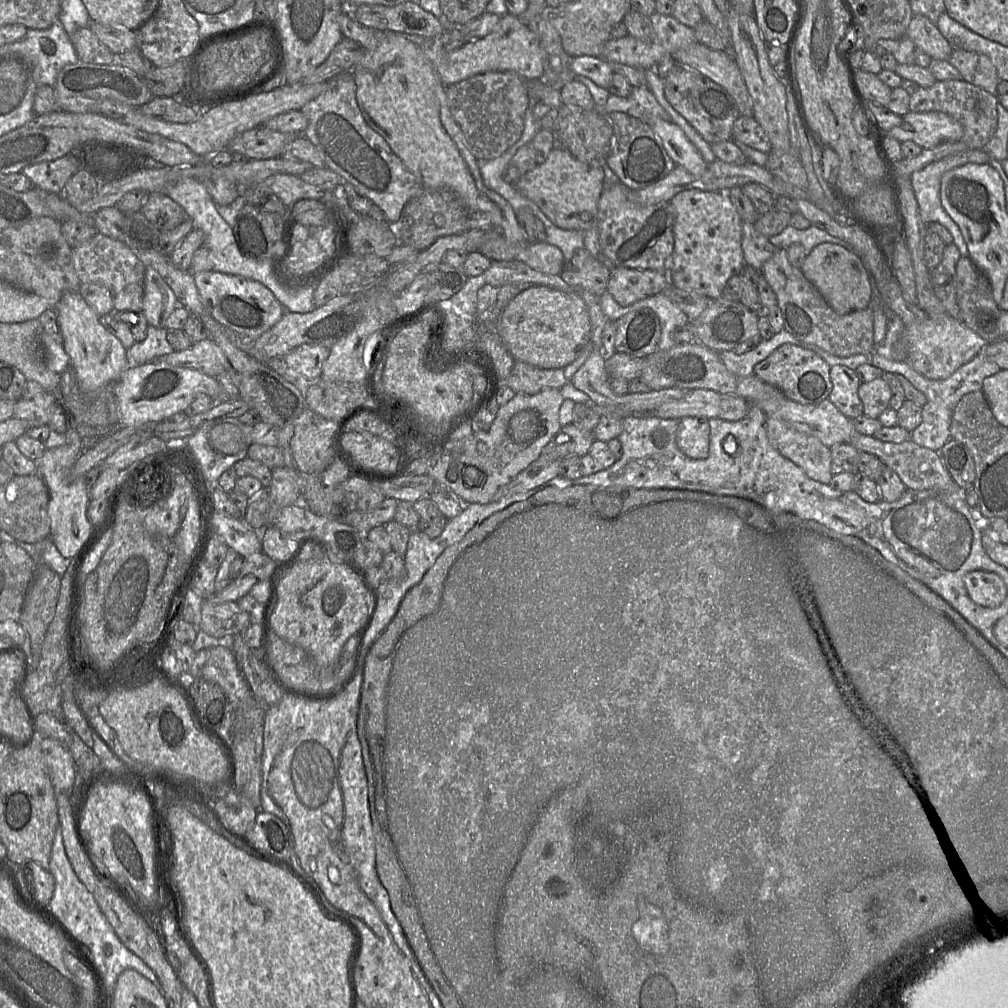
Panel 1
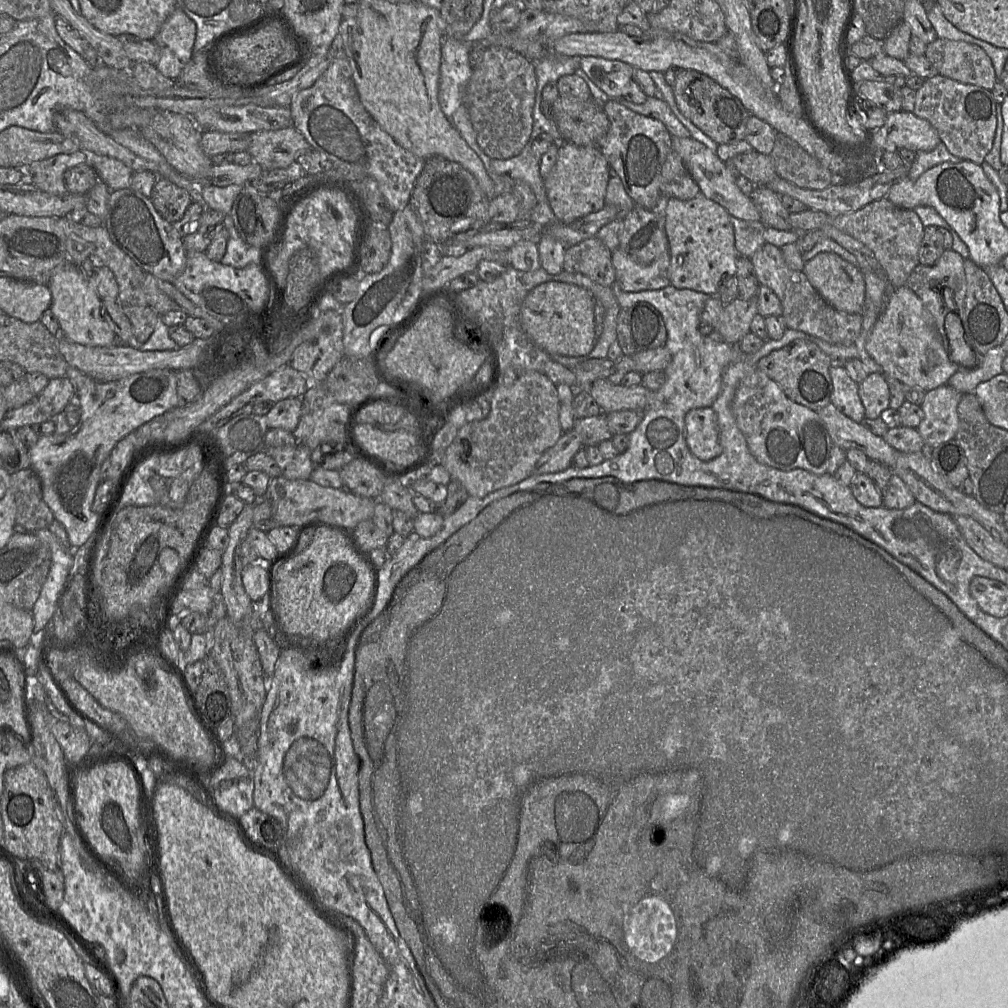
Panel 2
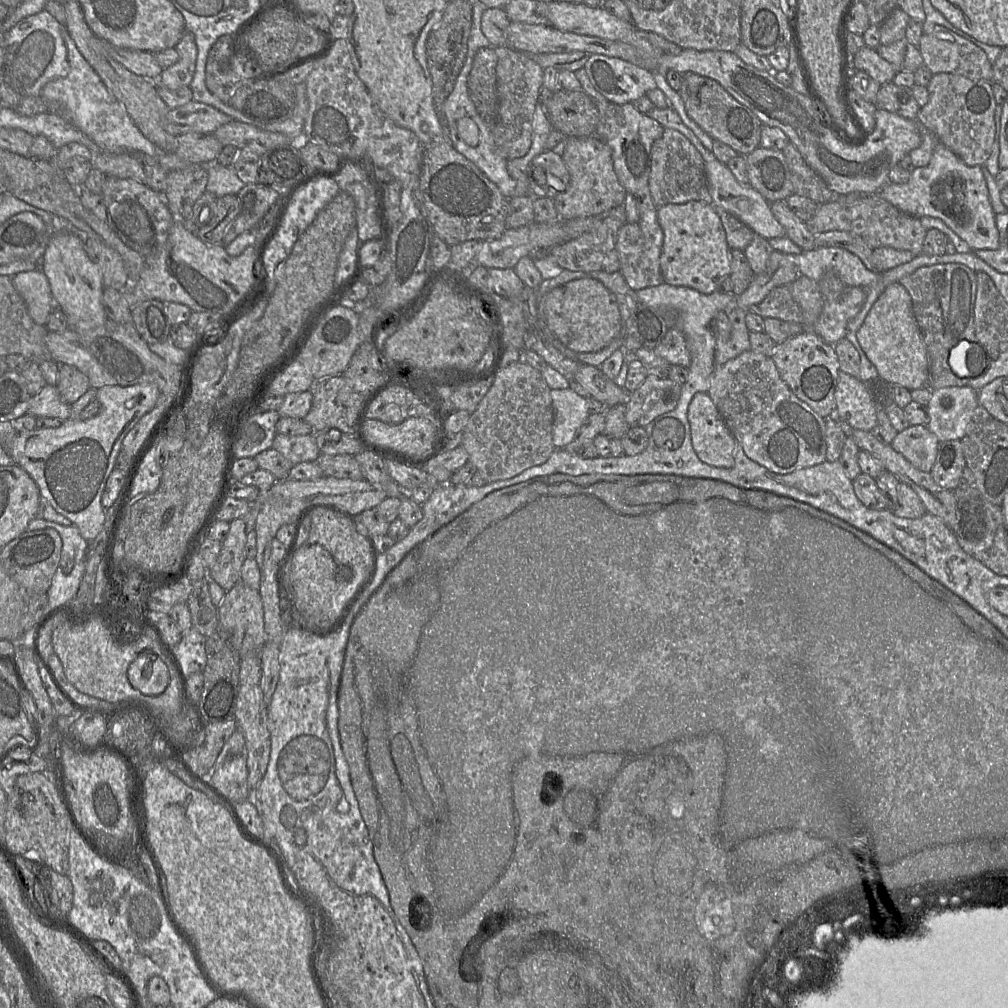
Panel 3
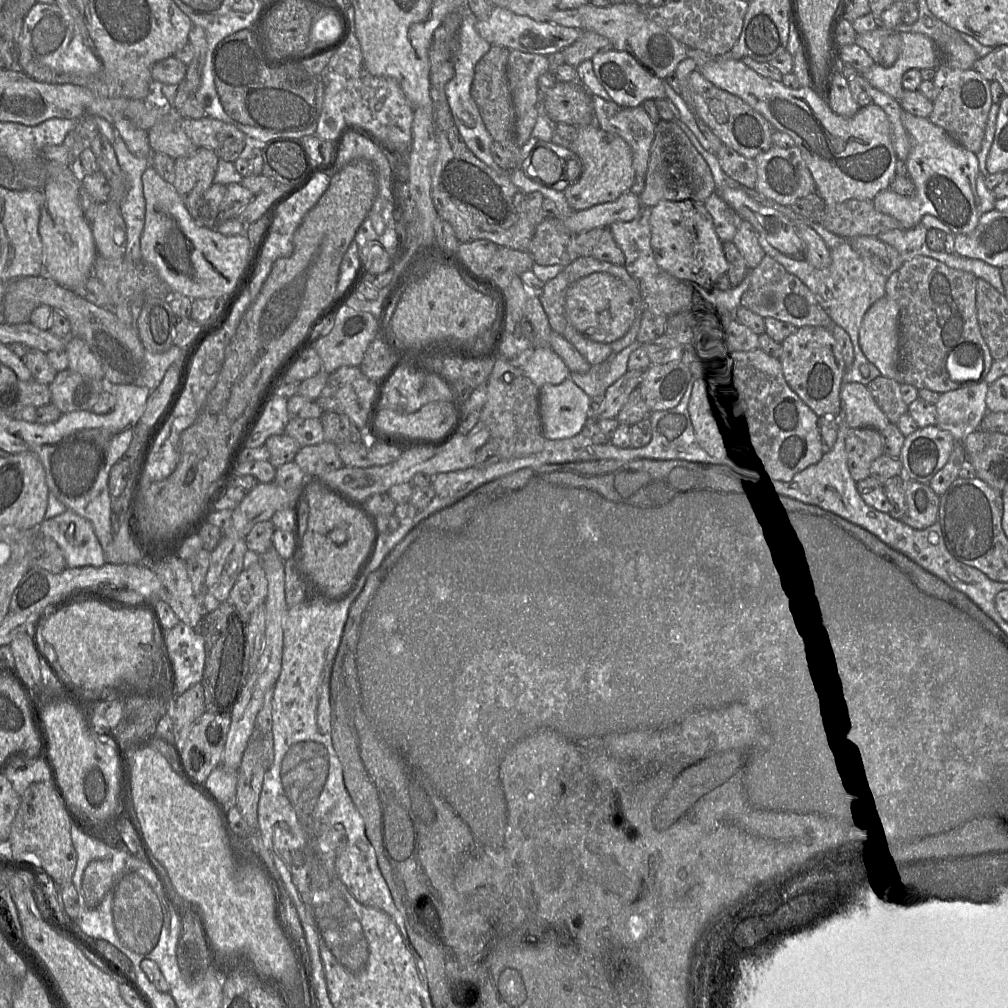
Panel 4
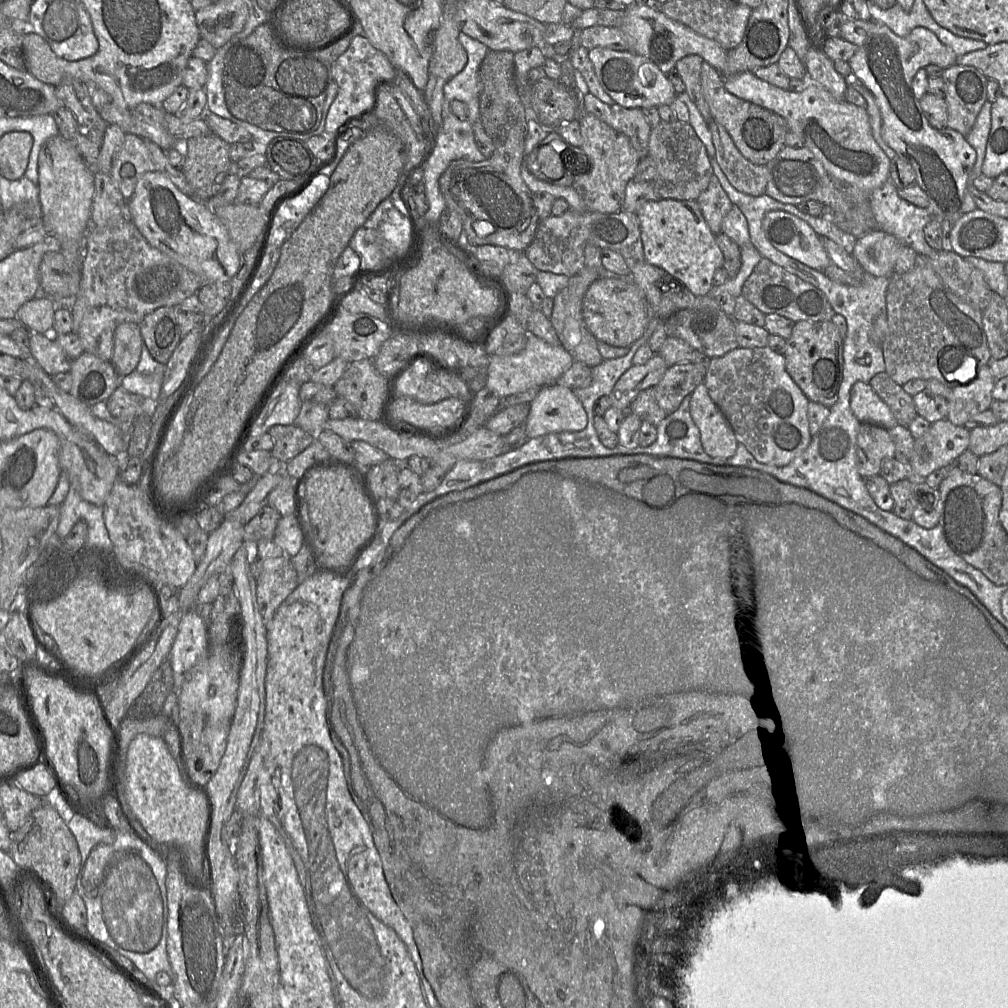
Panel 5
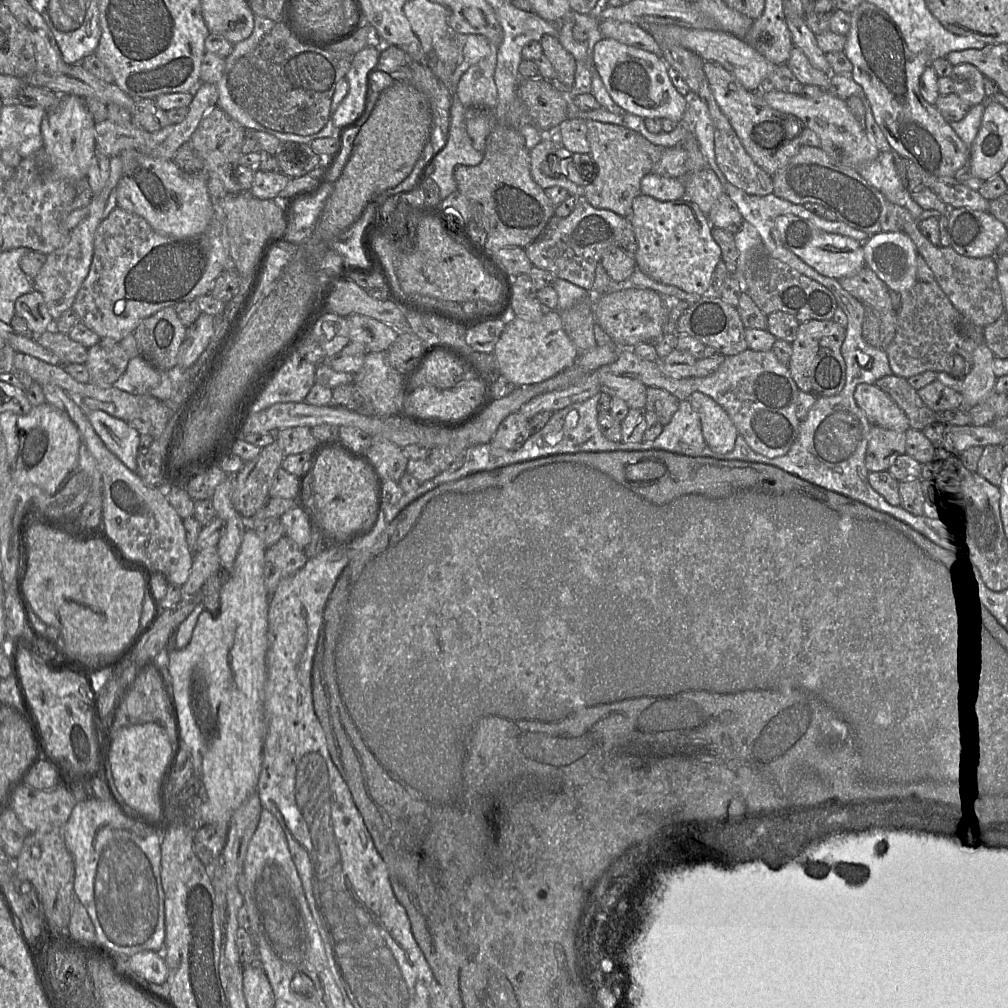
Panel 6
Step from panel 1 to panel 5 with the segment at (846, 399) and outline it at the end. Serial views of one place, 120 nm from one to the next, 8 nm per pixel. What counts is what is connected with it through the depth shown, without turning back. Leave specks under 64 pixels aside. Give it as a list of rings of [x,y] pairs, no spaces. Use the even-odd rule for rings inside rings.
[[[857,381],[853,384],[850,390],[850,408],[861,423],[873,423],[888,430],[898,425],[887,404],[869,383]]]

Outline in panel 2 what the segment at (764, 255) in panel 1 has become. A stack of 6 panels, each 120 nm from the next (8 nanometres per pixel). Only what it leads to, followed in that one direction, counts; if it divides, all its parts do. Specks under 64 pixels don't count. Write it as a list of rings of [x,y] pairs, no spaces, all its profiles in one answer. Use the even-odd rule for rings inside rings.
[[[734,217],[732,225],[737,253],[750,259],[766,243],[764,232],[767,227],[761,221],[746,221]]]

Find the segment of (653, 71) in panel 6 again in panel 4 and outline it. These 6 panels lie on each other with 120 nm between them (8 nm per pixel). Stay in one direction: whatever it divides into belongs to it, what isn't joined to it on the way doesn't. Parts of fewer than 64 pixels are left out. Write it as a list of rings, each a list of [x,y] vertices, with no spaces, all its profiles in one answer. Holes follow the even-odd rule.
[[[615,49],[598,53],[591,58],[594,75],[611,101],[621,107],[636,107],[645,100],[666,99],[662,79],[626,51]]]

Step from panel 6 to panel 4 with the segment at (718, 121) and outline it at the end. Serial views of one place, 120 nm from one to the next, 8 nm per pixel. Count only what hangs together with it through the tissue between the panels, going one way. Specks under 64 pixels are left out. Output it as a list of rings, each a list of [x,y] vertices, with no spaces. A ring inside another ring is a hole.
[[[722,145],[716,154],[722,170],[733,180],[749,189],[755,189],[757,166],[754,159],[740,155],[732,148]]]

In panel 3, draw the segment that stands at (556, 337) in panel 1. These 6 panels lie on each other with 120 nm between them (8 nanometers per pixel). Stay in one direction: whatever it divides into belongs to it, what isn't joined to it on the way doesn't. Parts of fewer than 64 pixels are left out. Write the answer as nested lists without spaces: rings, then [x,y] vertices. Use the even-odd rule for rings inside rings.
[[[571,280],[538,300],[538,313],[550,331],[570,350],[597,352],[621,334],[621,316],[614,295],[598,280]]]

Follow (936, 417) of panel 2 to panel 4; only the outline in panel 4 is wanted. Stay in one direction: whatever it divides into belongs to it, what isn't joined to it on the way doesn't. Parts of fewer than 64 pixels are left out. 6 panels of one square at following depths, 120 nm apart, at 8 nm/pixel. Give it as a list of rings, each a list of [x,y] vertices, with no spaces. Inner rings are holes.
[[[983,380],[941,393],[934,404],[937,411],[936,425],[948,431],[955,441],[961,442],[979,428],[988,412],[986,406],[988,388],[989,385]]]

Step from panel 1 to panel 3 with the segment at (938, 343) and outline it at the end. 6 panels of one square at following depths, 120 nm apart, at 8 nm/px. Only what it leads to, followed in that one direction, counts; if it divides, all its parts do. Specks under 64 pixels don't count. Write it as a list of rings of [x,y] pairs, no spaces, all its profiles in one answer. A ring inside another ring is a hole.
[[[899,283],[888,285],[876,299],[857,331],[856,339],[881,379],[910,391],[927,386],[927,351],[912,313],[910,297]]]

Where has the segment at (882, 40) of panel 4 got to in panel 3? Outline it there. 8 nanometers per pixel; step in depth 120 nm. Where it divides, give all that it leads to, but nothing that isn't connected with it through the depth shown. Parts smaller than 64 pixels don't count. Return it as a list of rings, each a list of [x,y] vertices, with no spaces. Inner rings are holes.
[[[906,38],[888,45],[881,44],[876,51],[883,59],[894,66],[896,72],[908,71],[914,73],[924,65],[919,48],[909,43]]]

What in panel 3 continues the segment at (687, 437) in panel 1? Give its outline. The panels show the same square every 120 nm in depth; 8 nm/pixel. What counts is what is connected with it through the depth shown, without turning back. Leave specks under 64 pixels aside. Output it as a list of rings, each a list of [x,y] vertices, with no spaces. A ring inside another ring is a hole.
[[[696,393],[688,404],[686,414],[691,444],[697,457],[714,467],[733,466],[736,440],[709,395]]]

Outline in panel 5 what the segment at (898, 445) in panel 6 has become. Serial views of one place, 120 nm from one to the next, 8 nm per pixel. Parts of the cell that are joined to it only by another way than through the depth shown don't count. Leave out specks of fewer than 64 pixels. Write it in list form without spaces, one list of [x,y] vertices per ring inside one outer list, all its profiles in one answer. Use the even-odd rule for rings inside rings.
[[[861,423],[856,440],[858,472],[864,479],[878,475],[884,460],[894,457],[895,445],[888,429]]]

